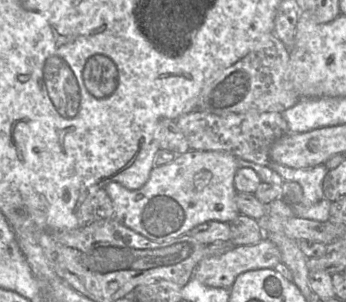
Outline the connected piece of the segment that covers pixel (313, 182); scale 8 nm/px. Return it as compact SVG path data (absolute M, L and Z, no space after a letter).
M271 161L268 167L277 172L284 181L300 184L303 190L303 199L300 202L302 205L311 206L323 199L323 180L329 171L325 164L312 168L291 168Z

